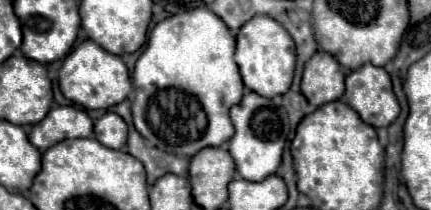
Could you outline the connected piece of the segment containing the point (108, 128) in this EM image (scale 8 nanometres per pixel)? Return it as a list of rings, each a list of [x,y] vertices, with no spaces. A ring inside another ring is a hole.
[[[107,112],[95,122],[95,138],[113,150],[119,150],[127,142],[127,124],[119,114]]]

